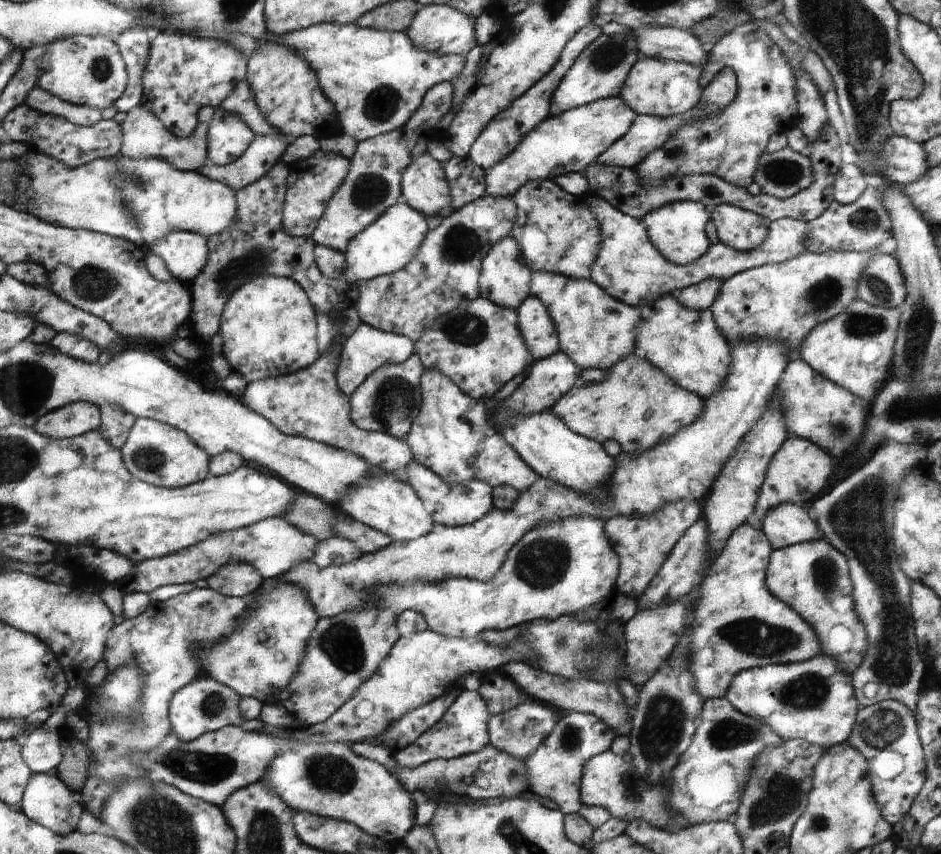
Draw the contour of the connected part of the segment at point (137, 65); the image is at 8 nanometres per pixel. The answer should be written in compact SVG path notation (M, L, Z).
M137 27L118 38L128 73L129 86L125 96L115 104L119 111L130 112L141 106L145 96L145 75L152 55L151 43L155 33L146 27Z

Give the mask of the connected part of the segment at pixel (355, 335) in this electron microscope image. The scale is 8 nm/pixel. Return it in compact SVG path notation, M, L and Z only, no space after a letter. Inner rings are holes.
M361 323L343 343L337 372L338 385L350 396L374 370L387 363L405 362L413 353L414 344L406 336L386 333Z

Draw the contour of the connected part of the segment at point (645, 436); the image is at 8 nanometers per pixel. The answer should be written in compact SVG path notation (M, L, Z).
M634 352L604 372L606 372L606 379L598 383L575 386L551 410L578 435L600 443L614 440L621 447L624 455L638 455L642 451L653 448L666 437L693 424L705 409L702 397L681 388L668 374L653 366L644 357L636 356Z

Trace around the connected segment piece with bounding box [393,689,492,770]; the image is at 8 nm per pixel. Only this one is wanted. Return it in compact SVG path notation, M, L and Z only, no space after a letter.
M462 689L449 707L449 711L442 716L441 721L434 724L434 727L431 727L415 743L396 750L393 758L400 767L414 770L435 759L456 759L482 751L482 748L490 744L488 726L490 716L492 714L484 698L477 691Z

